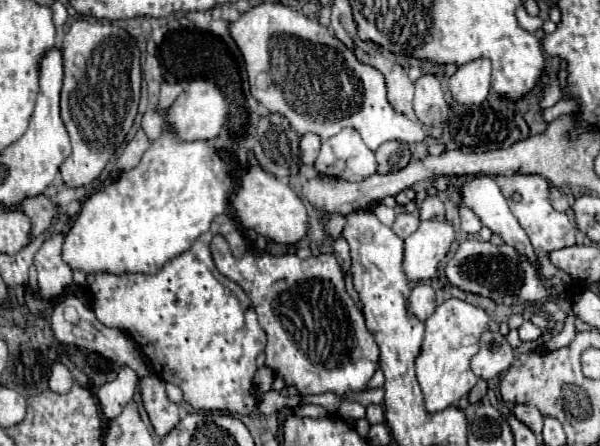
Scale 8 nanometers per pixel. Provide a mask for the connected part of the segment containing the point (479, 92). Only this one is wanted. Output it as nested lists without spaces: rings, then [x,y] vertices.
[[[475,59],[461,65],[449,79],[449,91],[461,105],[481,105],[491,91],[491,61]]]

